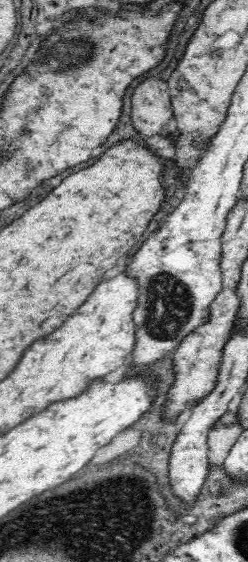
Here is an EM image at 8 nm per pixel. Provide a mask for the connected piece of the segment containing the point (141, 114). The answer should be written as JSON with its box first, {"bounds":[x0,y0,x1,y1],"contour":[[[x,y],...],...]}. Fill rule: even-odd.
{"bounds":[131,76,173,137],"contour":[[[151,76],[140,81],[132,93],[131,119],[135,129],[151,137],[165,131],[173,117],[168,80]]]}

